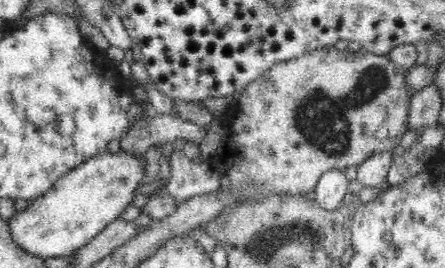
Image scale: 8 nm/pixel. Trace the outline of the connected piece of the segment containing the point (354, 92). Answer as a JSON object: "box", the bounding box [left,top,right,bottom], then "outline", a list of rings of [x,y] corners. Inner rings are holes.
{"box":[216,45,413,206],"outline":[[[334,45],[330,47],[321,47],[303,54],[302,57],[292,58],[273,65],[266,70],[257,80],[250,82],[239,94],[238,107],[234,114],[234,119],[229,120],[229,126],[224,138],[221,139],[216,150],[217,158],[221,158],[221,185],[220,192],[232,190],[240,198],[230,206],[239,206],[239,204],[251,204],[251,202],[263,202],[271,196],[306,196],[308,192],[315,192],[315,186],[319,182],[319,177],[328,170],[339,169],[344,171],[348,166],[359,166],[368,156],[373,153],[392,152],[401,142],[403,134],[407,132],[407,113],[410,107],[410,98],[413,92],[406,88],[404,74],[407,68],[395,66],[394,62],[387,55],[378,55],[369,52],[367,49],[358,49],[350,51],[349,49],[338,50]]]}

